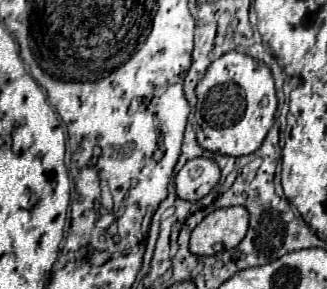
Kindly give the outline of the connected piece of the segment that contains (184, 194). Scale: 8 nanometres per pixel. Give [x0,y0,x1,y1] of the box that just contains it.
[176,158,220,202]

